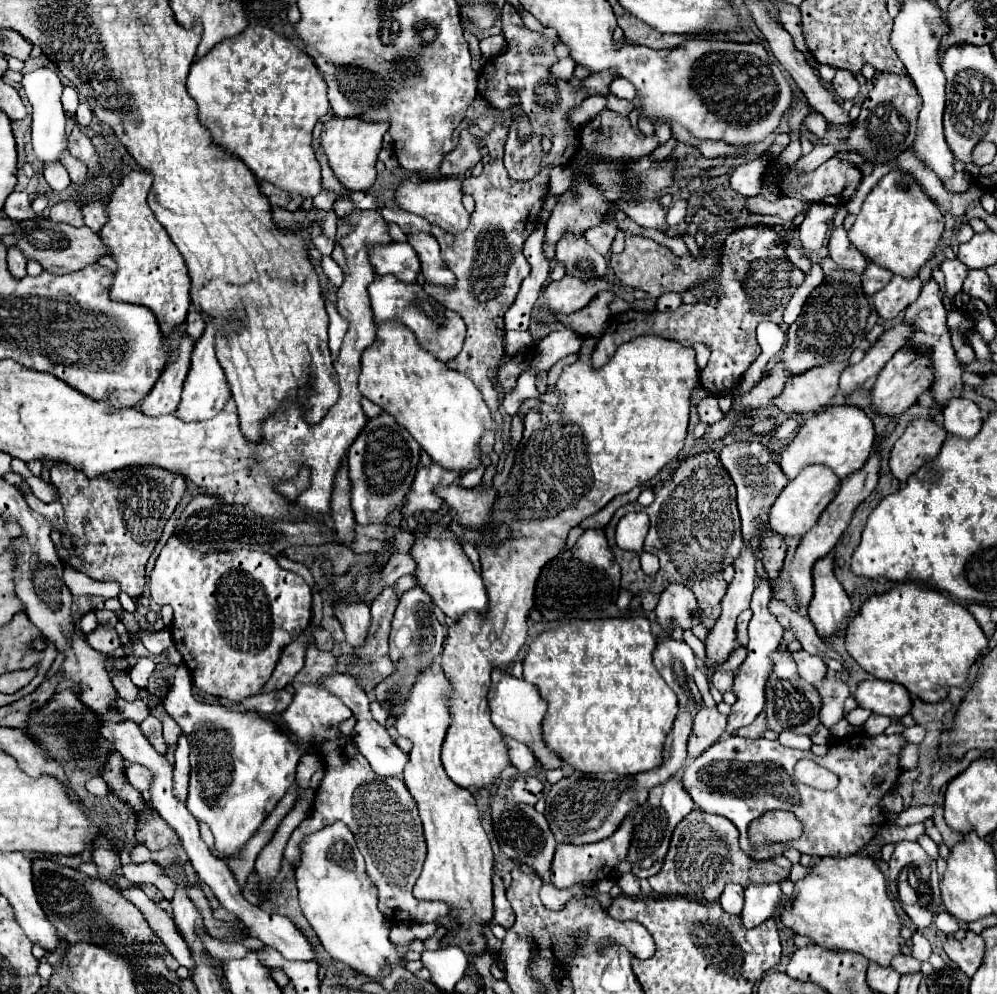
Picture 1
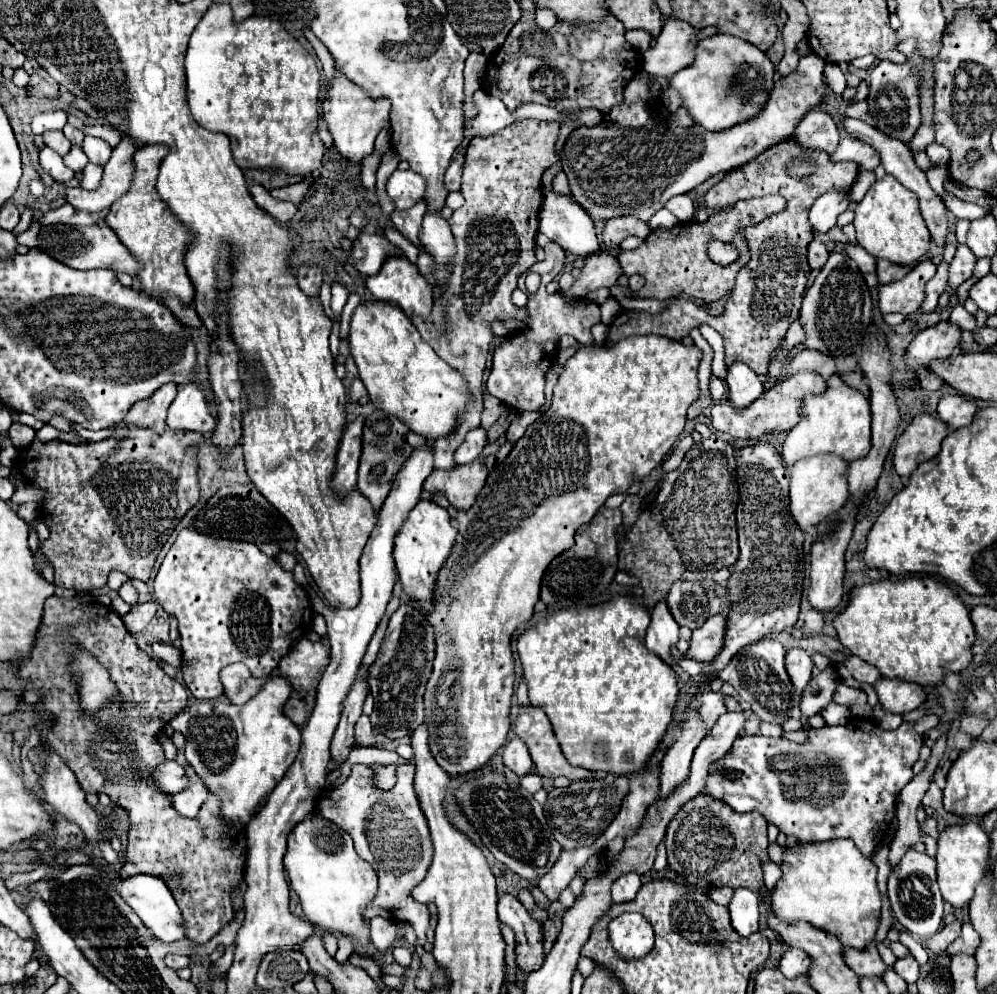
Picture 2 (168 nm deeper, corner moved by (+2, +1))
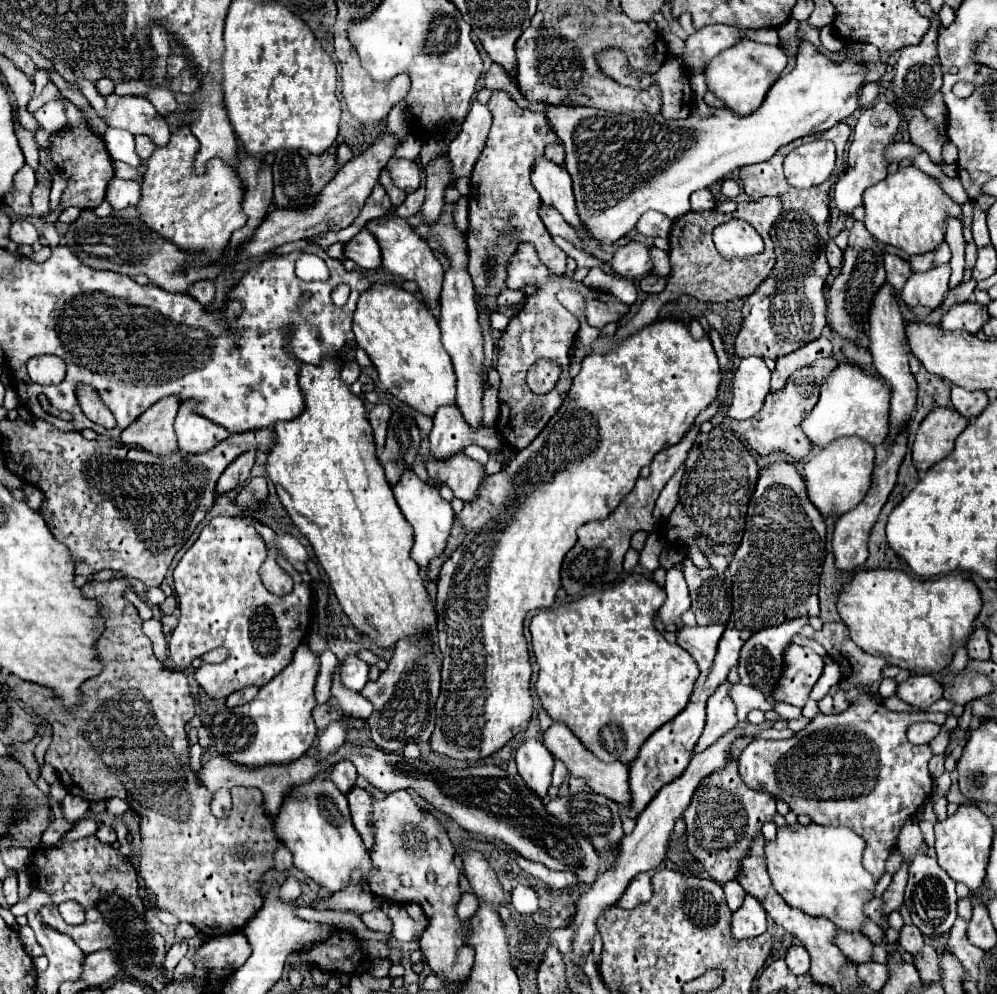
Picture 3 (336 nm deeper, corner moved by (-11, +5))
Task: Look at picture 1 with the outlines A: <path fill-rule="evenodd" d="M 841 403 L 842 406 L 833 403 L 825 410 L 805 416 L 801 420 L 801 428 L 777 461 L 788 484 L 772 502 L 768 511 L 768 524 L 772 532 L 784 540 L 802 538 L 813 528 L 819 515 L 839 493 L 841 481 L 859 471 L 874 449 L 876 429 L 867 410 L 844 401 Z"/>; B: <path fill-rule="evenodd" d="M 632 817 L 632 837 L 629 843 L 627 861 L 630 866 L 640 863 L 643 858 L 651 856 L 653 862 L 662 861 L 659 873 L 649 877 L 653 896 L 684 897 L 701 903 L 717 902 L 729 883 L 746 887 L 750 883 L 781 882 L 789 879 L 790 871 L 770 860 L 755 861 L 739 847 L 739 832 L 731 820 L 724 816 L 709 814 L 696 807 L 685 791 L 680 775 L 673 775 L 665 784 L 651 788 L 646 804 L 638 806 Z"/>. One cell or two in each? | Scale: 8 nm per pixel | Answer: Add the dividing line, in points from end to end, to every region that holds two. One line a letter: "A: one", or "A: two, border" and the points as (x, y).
A: two, border (788, 481), (805, 466), (814, 463), (826, 465), (840, 481)
B: two, border (696, 808), (674, 828), (663, 861)

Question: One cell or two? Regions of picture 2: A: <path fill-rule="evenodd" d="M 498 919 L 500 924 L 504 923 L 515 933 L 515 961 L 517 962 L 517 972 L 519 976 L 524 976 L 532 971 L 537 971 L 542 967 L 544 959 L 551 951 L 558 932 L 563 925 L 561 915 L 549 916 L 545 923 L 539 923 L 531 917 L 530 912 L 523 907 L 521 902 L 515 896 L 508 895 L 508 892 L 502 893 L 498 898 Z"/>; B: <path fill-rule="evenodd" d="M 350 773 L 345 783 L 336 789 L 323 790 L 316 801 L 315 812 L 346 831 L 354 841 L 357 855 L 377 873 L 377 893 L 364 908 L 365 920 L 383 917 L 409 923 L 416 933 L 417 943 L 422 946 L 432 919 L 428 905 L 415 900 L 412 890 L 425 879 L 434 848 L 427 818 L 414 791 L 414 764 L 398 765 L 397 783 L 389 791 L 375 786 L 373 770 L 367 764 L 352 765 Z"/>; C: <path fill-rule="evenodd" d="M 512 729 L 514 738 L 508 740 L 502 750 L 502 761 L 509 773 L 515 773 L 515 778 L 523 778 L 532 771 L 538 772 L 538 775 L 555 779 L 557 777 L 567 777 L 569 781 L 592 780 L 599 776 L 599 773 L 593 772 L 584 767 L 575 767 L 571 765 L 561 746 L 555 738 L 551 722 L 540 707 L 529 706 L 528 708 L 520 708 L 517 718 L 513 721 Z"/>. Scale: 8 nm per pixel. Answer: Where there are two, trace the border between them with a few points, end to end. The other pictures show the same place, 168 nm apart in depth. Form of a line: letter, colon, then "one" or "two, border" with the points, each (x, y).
A: two, border (543, 924), (542, 951), (545, 956)
B: one
C: two, border (515, 736), (526, 746), (535, 770)

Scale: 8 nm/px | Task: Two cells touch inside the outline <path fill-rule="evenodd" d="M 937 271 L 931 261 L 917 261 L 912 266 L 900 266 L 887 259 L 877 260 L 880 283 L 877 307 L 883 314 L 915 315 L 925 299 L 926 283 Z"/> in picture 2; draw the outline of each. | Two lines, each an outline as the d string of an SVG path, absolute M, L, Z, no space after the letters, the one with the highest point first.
M887 259L877 260L877 276L880 285L885 285L886 283L894 283L895 281L900 281L904 279L908 273L913 271L913 268L917 266L920 261L913 263L912 266L900 266L897 263L891 263Z
M920 260L904 279L880 285L877 307L883 314L896 312L908 317L915 315L925 299L926 283L933 279L936 271L934 263Z

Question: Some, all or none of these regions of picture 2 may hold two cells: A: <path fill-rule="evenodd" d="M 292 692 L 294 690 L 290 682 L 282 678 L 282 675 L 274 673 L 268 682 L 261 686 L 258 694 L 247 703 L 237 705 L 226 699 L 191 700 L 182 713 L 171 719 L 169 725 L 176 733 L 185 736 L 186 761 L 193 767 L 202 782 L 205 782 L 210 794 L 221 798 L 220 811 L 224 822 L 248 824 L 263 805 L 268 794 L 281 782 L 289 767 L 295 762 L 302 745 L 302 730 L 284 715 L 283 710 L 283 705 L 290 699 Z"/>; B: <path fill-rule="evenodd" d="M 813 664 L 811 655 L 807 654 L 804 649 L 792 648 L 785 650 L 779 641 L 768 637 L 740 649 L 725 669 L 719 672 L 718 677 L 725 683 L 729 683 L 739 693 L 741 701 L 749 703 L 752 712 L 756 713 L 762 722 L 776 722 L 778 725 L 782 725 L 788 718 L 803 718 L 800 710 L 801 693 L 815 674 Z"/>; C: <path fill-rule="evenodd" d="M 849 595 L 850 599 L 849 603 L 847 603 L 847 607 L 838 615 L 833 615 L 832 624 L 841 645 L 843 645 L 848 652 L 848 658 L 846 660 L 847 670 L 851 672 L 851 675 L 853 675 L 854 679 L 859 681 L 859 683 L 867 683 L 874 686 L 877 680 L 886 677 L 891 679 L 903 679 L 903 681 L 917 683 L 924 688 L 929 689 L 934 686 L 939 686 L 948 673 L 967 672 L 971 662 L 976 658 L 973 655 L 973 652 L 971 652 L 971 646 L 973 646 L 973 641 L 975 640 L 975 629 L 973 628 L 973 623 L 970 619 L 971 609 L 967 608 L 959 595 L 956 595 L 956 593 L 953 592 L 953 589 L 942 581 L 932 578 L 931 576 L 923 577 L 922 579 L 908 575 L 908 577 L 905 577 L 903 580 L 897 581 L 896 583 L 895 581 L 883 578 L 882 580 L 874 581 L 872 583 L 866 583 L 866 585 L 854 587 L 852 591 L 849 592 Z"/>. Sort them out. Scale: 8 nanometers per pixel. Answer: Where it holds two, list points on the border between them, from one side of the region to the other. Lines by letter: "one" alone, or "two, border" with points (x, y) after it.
A: one
B: two, border (786, 650), (784, 656), (786, 674), (792, 687), (800, 693)
C: two, border (848, 654), (859, 656), (866, 662), (869, 662), (882, 676)

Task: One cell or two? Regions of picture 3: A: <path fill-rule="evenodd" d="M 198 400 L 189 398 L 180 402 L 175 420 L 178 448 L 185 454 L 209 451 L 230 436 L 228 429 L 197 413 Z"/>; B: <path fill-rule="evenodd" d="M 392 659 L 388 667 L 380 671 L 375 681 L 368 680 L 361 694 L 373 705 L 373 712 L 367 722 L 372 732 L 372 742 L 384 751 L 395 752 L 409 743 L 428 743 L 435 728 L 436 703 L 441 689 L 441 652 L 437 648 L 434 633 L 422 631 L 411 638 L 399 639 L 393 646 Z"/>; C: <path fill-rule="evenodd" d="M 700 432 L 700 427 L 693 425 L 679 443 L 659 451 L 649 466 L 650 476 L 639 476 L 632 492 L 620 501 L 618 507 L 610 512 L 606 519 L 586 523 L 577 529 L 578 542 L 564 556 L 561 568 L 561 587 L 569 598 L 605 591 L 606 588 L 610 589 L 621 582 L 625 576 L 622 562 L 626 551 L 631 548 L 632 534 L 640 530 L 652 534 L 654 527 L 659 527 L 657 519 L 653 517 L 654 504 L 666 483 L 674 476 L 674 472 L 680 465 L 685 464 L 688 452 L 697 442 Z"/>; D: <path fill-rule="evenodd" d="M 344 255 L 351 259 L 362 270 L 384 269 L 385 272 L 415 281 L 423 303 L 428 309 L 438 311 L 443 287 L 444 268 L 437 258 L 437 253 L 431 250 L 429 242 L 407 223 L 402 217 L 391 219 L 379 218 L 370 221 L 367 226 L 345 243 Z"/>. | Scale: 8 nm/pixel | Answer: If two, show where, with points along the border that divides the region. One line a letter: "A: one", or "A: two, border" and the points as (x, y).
A: one
B: one
C: one
D: two, border (366, 227), (380, 247), (382, 255), (381, 267)

